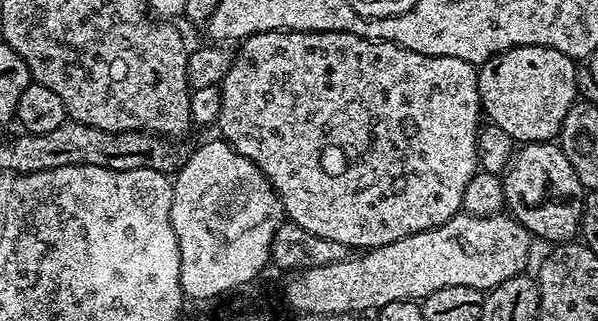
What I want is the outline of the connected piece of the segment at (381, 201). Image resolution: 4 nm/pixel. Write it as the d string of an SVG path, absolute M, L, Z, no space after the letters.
M275 29L245 37L236 49L236 58L220 82L219 136L238 155L250 159L268 177L274 191L284 204L284 215L298 227L306 227L310 235L334 239L352 251L377 249L386 243L406 239L406 235L421 233L446 223L458 212L489 217L505 208L504 182L497 174L478 171L478 135L482 128L482 108L478 93L477 66L466 59L418 55L389 41L371 41L353 33L297 33Z

